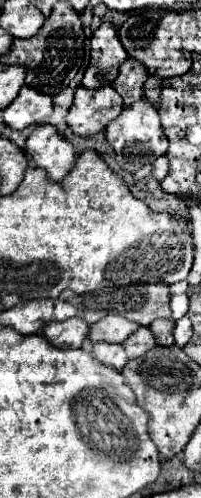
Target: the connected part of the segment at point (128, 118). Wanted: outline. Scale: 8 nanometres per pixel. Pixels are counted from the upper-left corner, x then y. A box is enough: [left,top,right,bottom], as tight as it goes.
[106,98,168,174]

